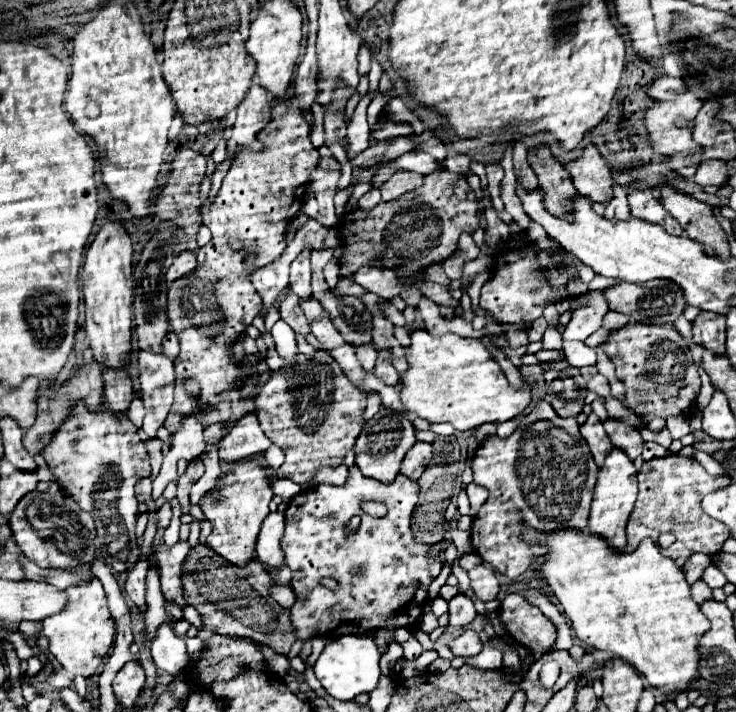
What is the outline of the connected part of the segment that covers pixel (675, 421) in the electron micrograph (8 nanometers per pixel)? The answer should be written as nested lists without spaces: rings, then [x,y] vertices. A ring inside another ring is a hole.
[[[669,416],[667,418],[667,428],[669,428],[671,436],[675,440],[679,440],[681,436],[689,434],[689,418],[687,416]]]

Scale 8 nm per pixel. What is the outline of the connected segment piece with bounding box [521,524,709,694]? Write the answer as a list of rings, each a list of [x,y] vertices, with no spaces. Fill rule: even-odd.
[[[521,524],[521,540],[527,544],[541,544],[549,550],[545,554],[545,562],[539,568],[539,574],[551,586],[553,594],[565,610],[565,616],[571,620],[571,626],[579,640],[597,650],[605,650],[613,656],[623,658],[637,672],[643,672],[651,686],[661,688],[663,694],[687,690],[691,680],[699,676],[697,642],[699,636],[709,628],[709,620],[693,602],[689,584],[681,568],[673,560],[659,554],[659,546],[667,548],[676,540],[673,534],[663,534],[659,539],[659,545],[651,538],[645,538],[633,552],[619,552],[611,548],[605,538],[577,528],[541,532],[529,528],[527,524]]]

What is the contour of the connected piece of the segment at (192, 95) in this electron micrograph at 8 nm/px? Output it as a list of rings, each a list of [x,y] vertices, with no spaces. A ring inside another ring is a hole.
[[[227,42],[213,48],[193,48],[193,52],[189,52],[189,48],[181,48],[181,54],[169,52],[165,62],[165,82],[169,84],[177,110],[187,124],[199,124],[205,120],[205,116],[227,116],[227,112],[231,112],[245,98],[245,92],[251,86],[251,76],[255,74],[255,60],[245,50],[245,42]]]

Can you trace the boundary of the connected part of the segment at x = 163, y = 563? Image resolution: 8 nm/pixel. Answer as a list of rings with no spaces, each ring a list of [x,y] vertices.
[[[179,540],[173,546],[159,544],[153,546],[153,560],[161,570],[161,592],[165,600],[173,600],[179,606],[185,606],[183,588],[181,588],[181,562],[189,552],[189,542]]]

